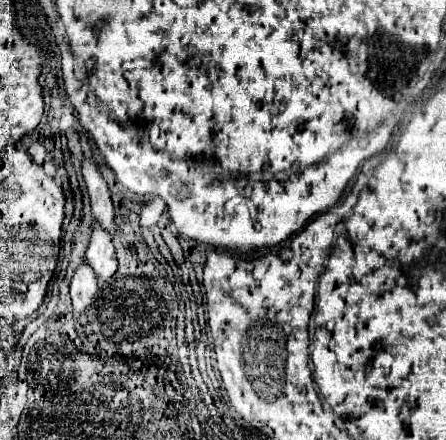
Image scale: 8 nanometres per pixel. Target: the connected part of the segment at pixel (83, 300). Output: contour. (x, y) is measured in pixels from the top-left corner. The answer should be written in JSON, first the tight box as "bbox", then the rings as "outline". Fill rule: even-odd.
{"bbox":[71,265,99,315],"outline":[[[79,265],[79,269],[75,271],[73,279],[71,279],[71,299],[73,299],[73,311],[77,315],[85,313],[95,297],[99,293],[99,285],[97,285],[97,277],[93,273],[93,269],[89,265]]]}

